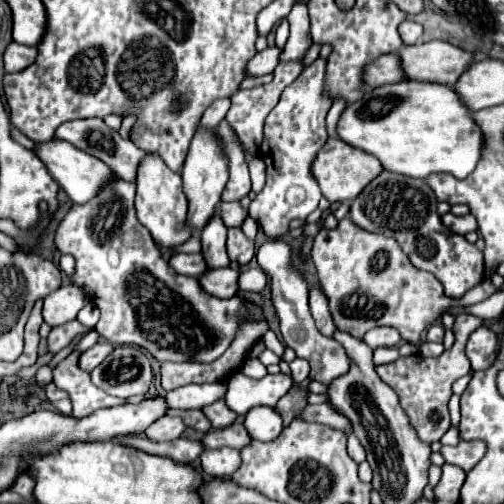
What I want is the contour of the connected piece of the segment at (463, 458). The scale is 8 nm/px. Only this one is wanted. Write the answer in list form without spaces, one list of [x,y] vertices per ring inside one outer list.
[[[460,441],[456,447],[442,447],[440,449],[446,463],[458,465],[464,471],[470,471],[486,453],[484,441]]]

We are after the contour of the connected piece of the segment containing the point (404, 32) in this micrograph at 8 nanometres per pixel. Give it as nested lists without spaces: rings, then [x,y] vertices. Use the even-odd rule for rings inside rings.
[[[404,21],[400,27],[398,27],[400,35],[402,35],[402,41],[404,45],[414,45],[414,43],[420,43],[422,41],[422,35],[424,35],[424,27],[416,21]]]

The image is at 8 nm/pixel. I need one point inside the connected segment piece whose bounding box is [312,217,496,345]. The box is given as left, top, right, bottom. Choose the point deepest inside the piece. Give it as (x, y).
(369, 282)

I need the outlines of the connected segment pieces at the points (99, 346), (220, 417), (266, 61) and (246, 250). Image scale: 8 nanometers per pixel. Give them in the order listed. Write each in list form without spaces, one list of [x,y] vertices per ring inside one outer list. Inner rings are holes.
[[[100,341],[100,343],[96,343],[94,347],[90,347],[88,351],[84,351],[84,353],[80,355],[78,367],[82,367],[84,371],[92,371],[94,365],[100,365],[100,363],[112,353],[112,349],[114,349],[114,345],[108,343],[108,341]]]
[[[220,397],[218,401],[214,401],[212,405],[202,407],[202,413],[210,419],[210,423],[212,423],[214,429],[224,429],[224,427],[232,425],[232,423],[236,421],[236,417],[238,417],[238,415],[226,405],[224,397]]]
[[[268,47],[262,53],[256,53],[256,57],[252,57],[246,63],[246,75],[260,77],[260,75],[266,75],[266,73],[272,73],[274,67],[278,65],[278,55],[280,55],[278,47]]]
[[[228,229],[228,255],[240,265],[248,265],[254,257],[254,241],[244,235],[242,229]]]

